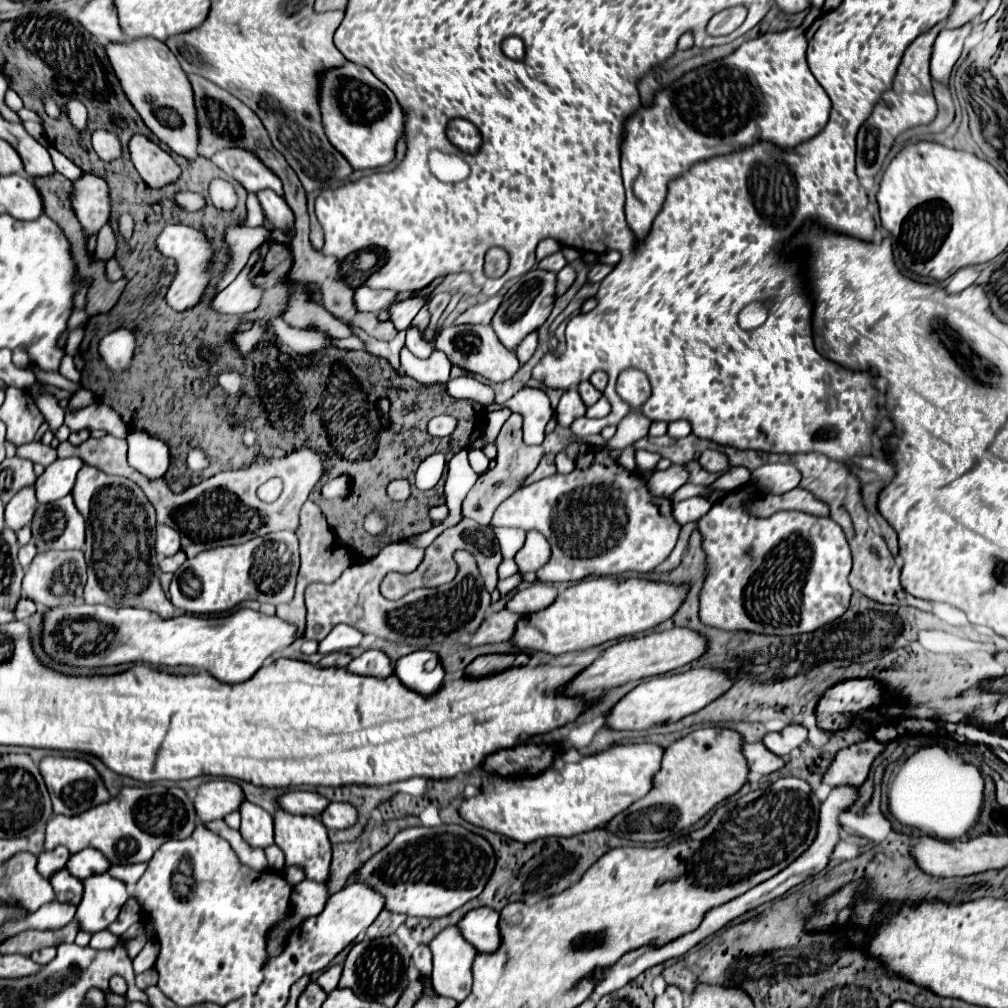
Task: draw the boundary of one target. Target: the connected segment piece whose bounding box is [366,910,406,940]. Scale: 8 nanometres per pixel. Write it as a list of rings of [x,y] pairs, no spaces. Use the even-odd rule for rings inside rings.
[[[382,910],[376,918],[376,922],[370,924],[370,928],[366,930],[366,936],[372,940],[372,938],[384,938],[384,936],[390,936],[396,932],[396,928],[404,922],[406,918],[402,914],[392,914],[388,910]]]

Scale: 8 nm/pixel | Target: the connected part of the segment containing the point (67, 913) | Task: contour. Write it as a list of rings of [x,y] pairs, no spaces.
[[[52,900],[24,920],[24,930],[58,930],[60,926],[66,926],[66,922],[72,922],[74,912],[74,904],[60,904]]]

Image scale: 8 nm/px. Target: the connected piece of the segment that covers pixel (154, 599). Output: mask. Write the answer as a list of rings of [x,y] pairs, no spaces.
[[[84,464],[72,490],[76,508],[86,518],[84,554],[88,562],[88,582],[84,600],[88,604],[122,604],[146,608],[164,618],[174,616],[174,606],[164,598],[160,586],[160,568],[156,562],[156,510],[152,502],[142,500],[142,490],[128,478],[110,476]]]

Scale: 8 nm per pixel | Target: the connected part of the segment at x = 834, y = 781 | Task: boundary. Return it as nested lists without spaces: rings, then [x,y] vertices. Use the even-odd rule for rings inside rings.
[[[864,740],[840,750],[826,768],[822,782],[836,786],[862,786],[874,758],[884,750],[884,744],[876,740]]]

